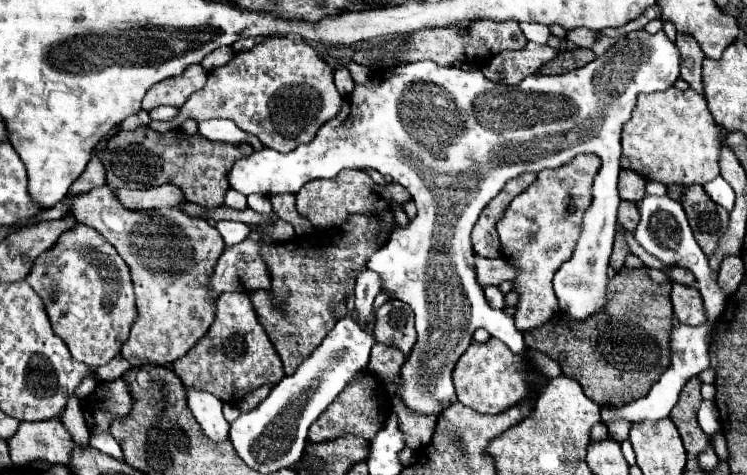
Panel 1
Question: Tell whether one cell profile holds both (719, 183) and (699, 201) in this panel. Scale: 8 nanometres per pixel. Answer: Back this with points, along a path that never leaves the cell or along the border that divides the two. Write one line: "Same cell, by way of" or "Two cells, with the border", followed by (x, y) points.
Two cells, with the border (703, 185), (707, 196), (715, 204), (730, 211)

